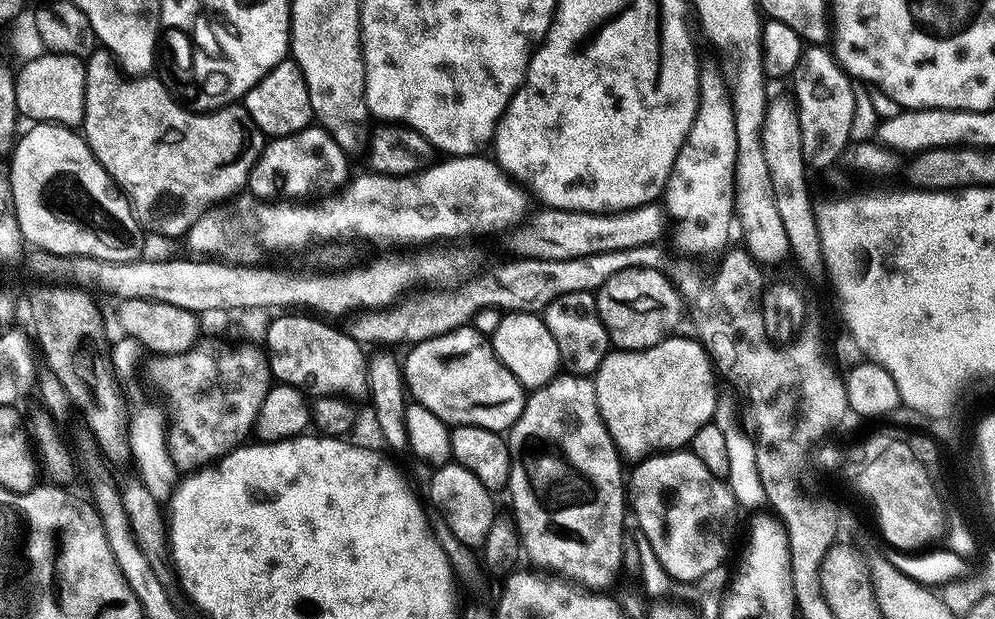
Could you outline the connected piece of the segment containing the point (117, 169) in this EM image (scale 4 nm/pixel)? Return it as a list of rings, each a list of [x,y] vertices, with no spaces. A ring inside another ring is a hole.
[[[99,51],[90,53],[84,60],[86,66],[86,114],[82,125],[84,140],[90,146],[92,153],[95,154],[97,162],[110,174],[110,178],[120,188],[120,191],[127,196],[128,203],[132,206],[132,213],[136,215],[136,221],[139,222],[141,228],[149,233],[157,232],[160,236],[183,237],[190,230],[190,226],[194,226],[194,222],[198,222],[198,218],[202,218],[204,211],[216,204],[224,203],[225,200],[232,199],[247,185],[248,175],[254,162],[258,162],[258,158],[262,154],[266,137],[263,132],[258,130],[258,126],[252,121],[250,114],[239,103],[206,112],[198,112],[188,106],[183,108],[172,97],[174,95],[173,89],[165,81],[164,85],[162,81],[155,80],[155,75],[152,74],[129,78],[120,71],[120,65],[116,63],[116,57],[111,52]]]

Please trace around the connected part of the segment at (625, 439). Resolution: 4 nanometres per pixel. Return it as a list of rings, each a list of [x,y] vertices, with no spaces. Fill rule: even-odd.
[[[673,334],[667,336],[662,342],[658,342],[658,346],[650,346],[646,350],[634,350],[633,352],[609,350],[606,354],[606,358],[602,358],[602,366],[598,366],[598,370],[594,374],[598,410],[602,414],[602,422],[608,428],[610,435],[612,435],[612,440],[616,444],[616,447],[620,449],[625,457],[636,456],[635,458],[640,458],[645,454],[651,453],[653,450],[683,449],[685,446],[691,445],[694,434],[698,434],[698,430],[702,430],[702,426],[713,423],[718,403],[718,397],[716,397],[716,380],[718,384],[718,373],[712,366],[712,360],[708,356],[708,351],[701,346],[699,340],[693,338],[691,335],[688,335],[689,337],[680,335],[681,334]]]

